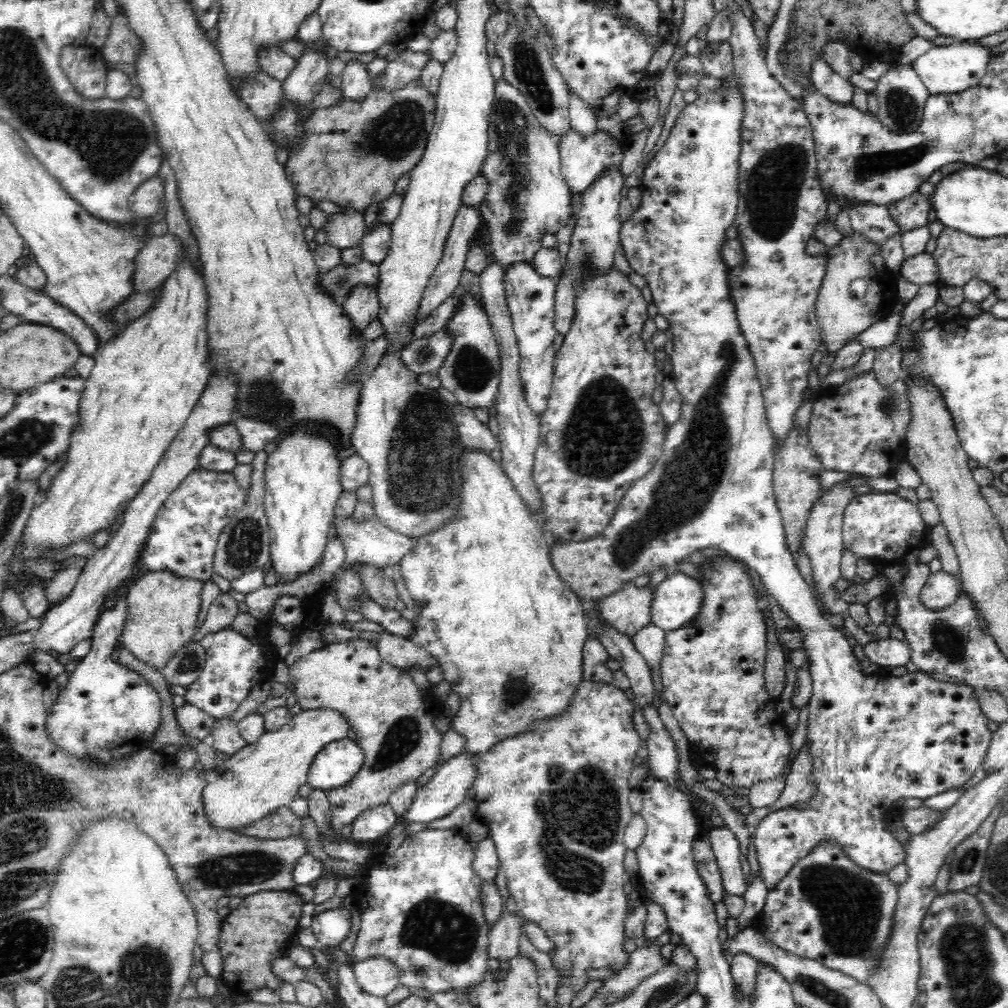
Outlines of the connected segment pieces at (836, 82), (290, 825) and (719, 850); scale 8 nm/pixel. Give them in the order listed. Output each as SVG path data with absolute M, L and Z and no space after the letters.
M823 59L814 60L811 64L809 78L814 83L815 89L827 99L842 103L842 106L851 104L854 87Z
M282 806L262 817L262 820L238 828L236 832L262 840L280 840L288 836L298 836L302 832L302 818L292 813L288 806Z
M712 826L709 830L709 841L722 876L724 895L744 896L748 886L742 873L736 835L729 828Z

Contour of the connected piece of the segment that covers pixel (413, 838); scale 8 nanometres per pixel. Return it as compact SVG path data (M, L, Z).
M426 829L410 835L404 839L404 844L396 850L392 858L384 858L376 868L368 870L368 890L366 892L354 892L352 898L356 896L358 908L362 912L362 928L358 932L358 940L354 946L354 956L356 960L378 958L388 959L390 963L398 967L399 983L408 988L421 989L425 994L434 994L437 992L458 991L458 994L464 995L470 987L476 987L481 980L488 978L488 946L489 946L489 928L486 926L486 918L483 912L483 903L481 900L481 888L483 881L480 876L474 873L472 862L474 848L472 843L462 837L460 829Z

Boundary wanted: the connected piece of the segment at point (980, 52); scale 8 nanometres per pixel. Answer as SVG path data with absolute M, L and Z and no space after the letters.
M955 41L950 46L934 45L926 54L916 58L911 67L931 95L953 95L976 86L987 72L987 64L991 58L991 48L966 41Z

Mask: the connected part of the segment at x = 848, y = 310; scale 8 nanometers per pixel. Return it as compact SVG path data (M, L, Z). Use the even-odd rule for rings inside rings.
M854 231L849 236L843 236L838 246L827 253L827 267L822 279L815 311L818 315L819 342L822 344L823 354L829 352L832 358L849 340L855 339L857 334L864 332L890 314L897 301L895 277L884 264L884 258L876 243L866 241L860 233ZM856 278L867 280L865 297L857 299L850 296L848 290L850 282Z

